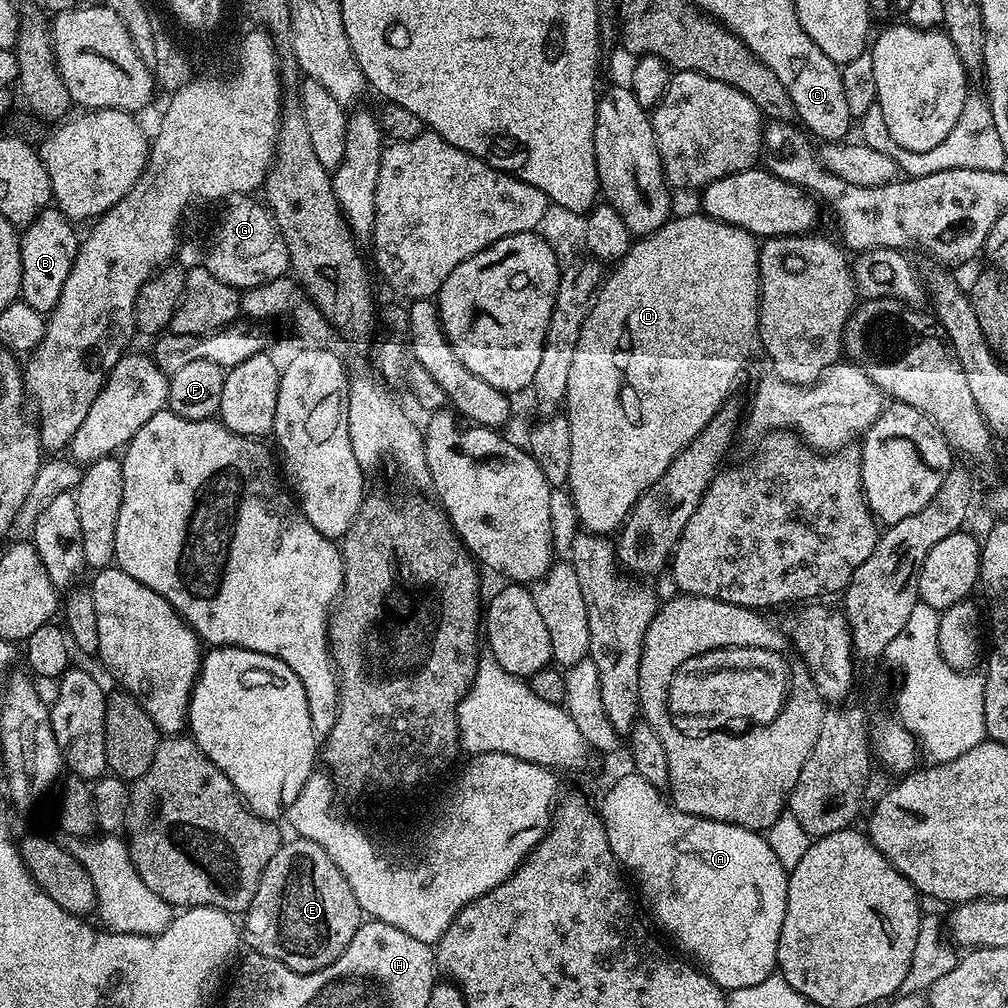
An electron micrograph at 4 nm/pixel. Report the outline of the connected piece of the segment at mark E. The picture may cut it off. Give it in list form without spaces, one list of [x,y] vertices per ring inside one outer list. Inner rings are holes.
[[[292,838],[289,844],[281,843],[266,870],[262,870],[254,902],[242,916],[242,940],[251,951],[274,958],[290,970],[317,972],[330,966],[350,946],[350,938],[361,923],[358,898],[354,898],[350,882],[330,854],[318,842]]]

